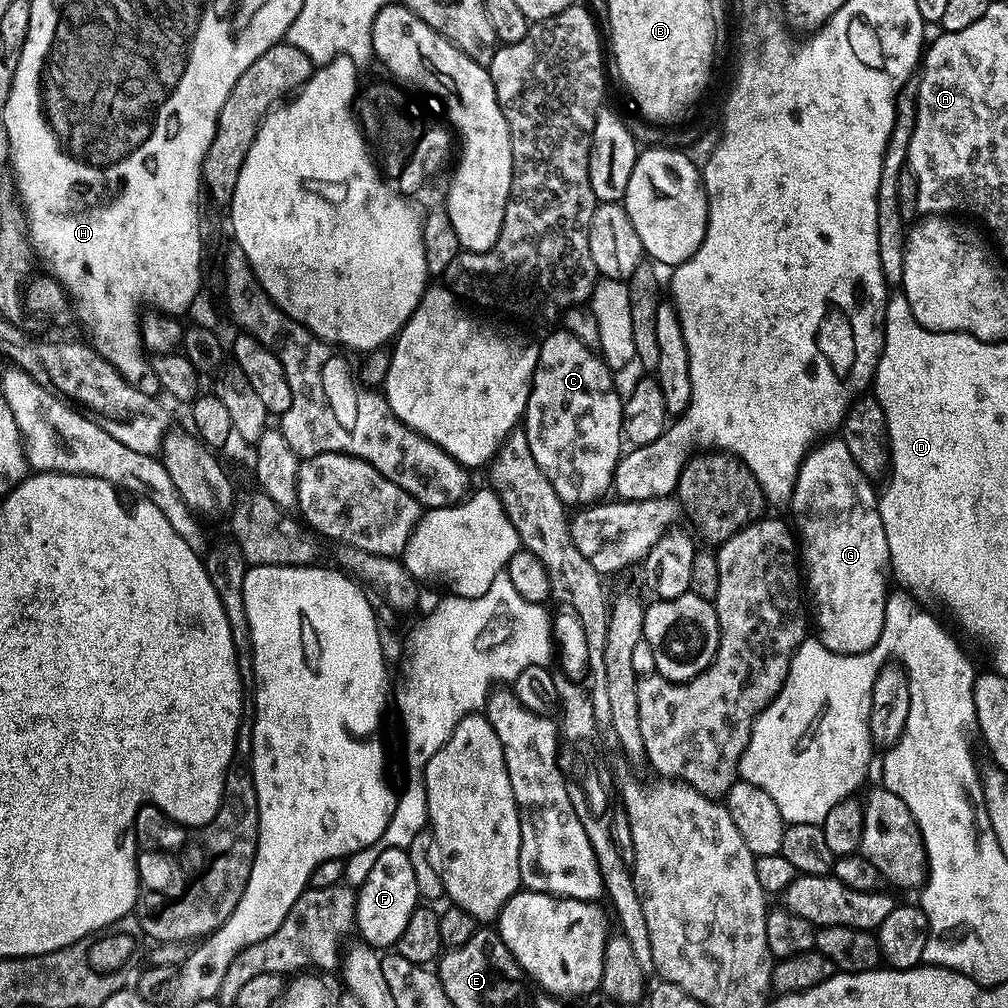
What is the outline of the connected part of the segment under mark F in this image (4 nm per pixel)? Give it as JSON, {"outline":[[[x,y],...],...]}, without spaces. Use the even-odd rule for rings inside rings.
{"outline":[[[402,848],[384,851],[374,862],[370,874],[366,874],[366,882],[359,884],[356,892],[354,928],[357,933],[360,931],[359,939],[377,950],[391,949],[398,938],[402,938],[402,930],[406,930],[410,914],[414,914],[420,903],[418,882],[414,882],[414,866],[407,851]]]}

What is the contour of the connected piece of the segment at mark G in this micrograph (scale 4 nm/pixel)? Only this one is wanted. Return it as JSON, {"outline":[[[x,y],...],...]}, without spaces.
{"outline":[[[828,438],[817,443],[800,464],[790,505],[792,516],[796,519],[798,540],[802,545],[806,588],[812,591],[812,604],[816,607],[814,624],[820,627],[818,638],[831,652],[843,656],[869,652],[874,642],[878,642],[890,595],[890,550],[886,546],[886,530],[882,530],[878,492],[872,488],[875,488],[873,481],[864,476],[862,470],[858,470],[858,462],[854,462],[850,450],[846,450],[843,438]]]}

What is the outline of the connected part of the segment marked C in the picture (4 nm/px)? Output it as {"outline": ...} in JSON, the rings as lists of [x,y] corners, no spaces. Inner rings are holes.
{"outline":[[[557,330],[549,334],[545,340],[539,341],[540,353],[538,354],[538,366],[534,370],[534,378],[532,379],[532,393],[528,399],[528,408],[524,412],[522,427],[526,438],[530,442],[530,454],[534,454],[534,462],[538,462],[538,466],[542,470],[542,474],[546,474],[546,478],[550,482],[550,486],[554,486],[554,494],[558,494],[558,498],[565,506],[591,506],[604,496],[614,484],[616,475],[616,463],[620,461],[622,455],[622,433],[624,431],[624,400],[622,396],[616,393],[616,384],[612,381],[614,376],[613,369],[604,363],[604,357],[597,354],[593,349],[587,348],[584,343],[574,334],[563,330]]]}

